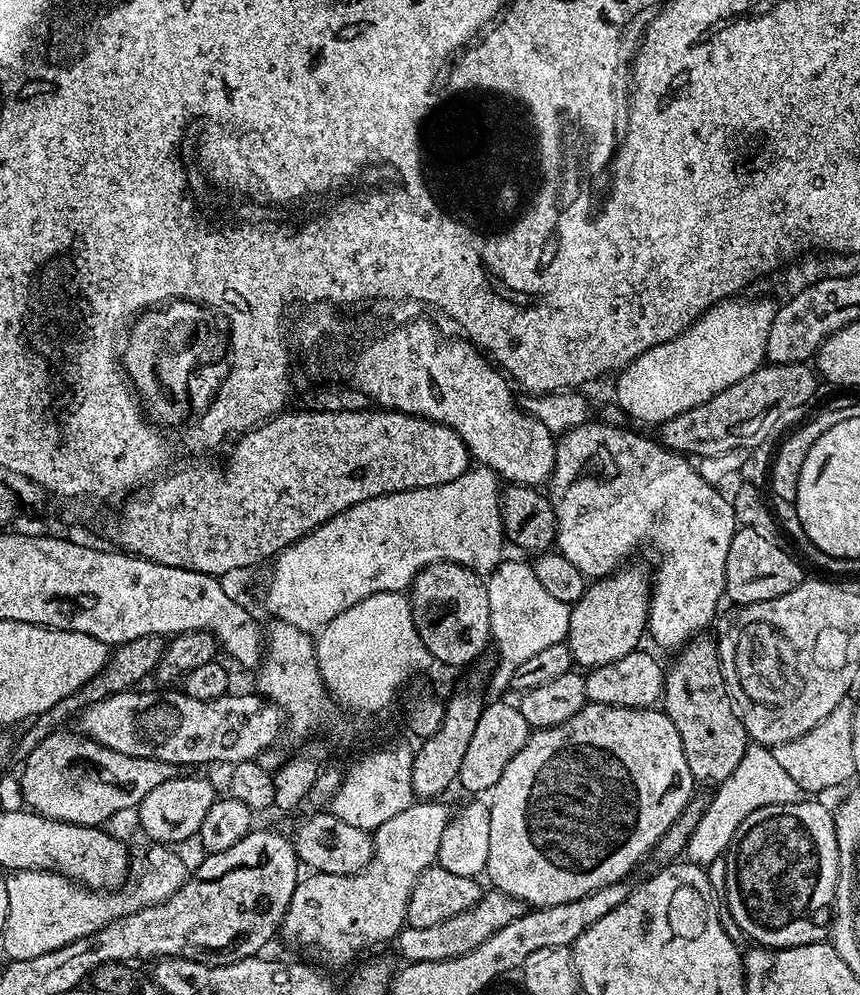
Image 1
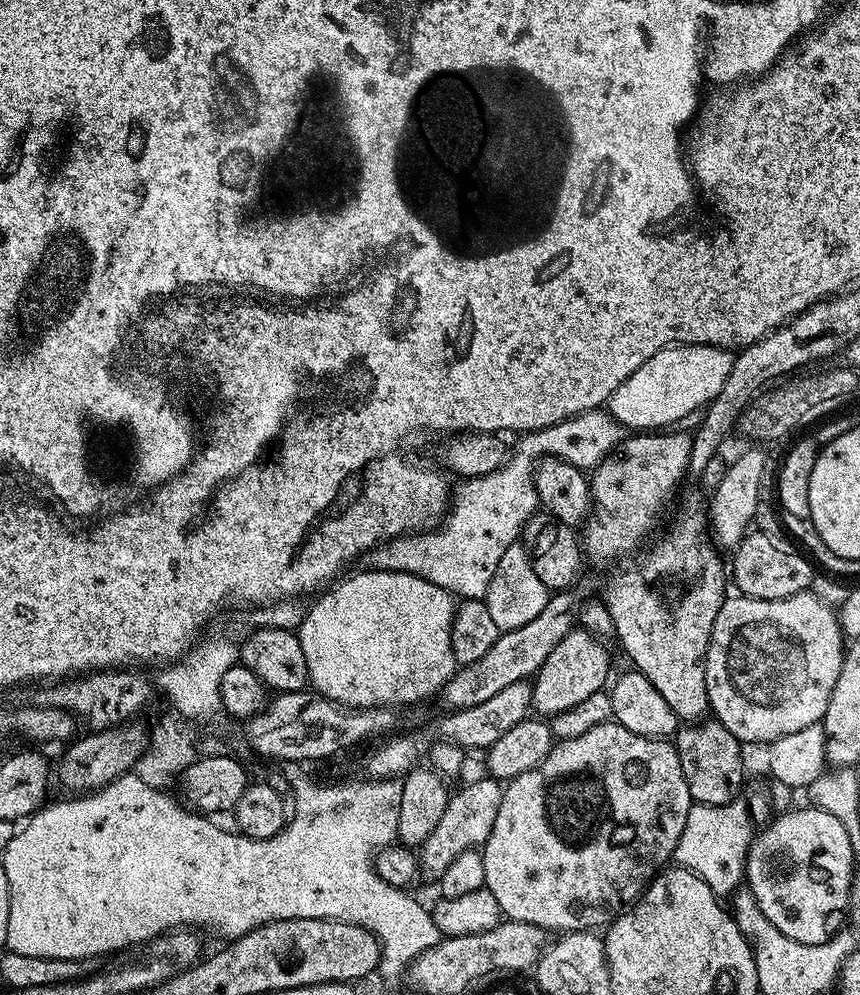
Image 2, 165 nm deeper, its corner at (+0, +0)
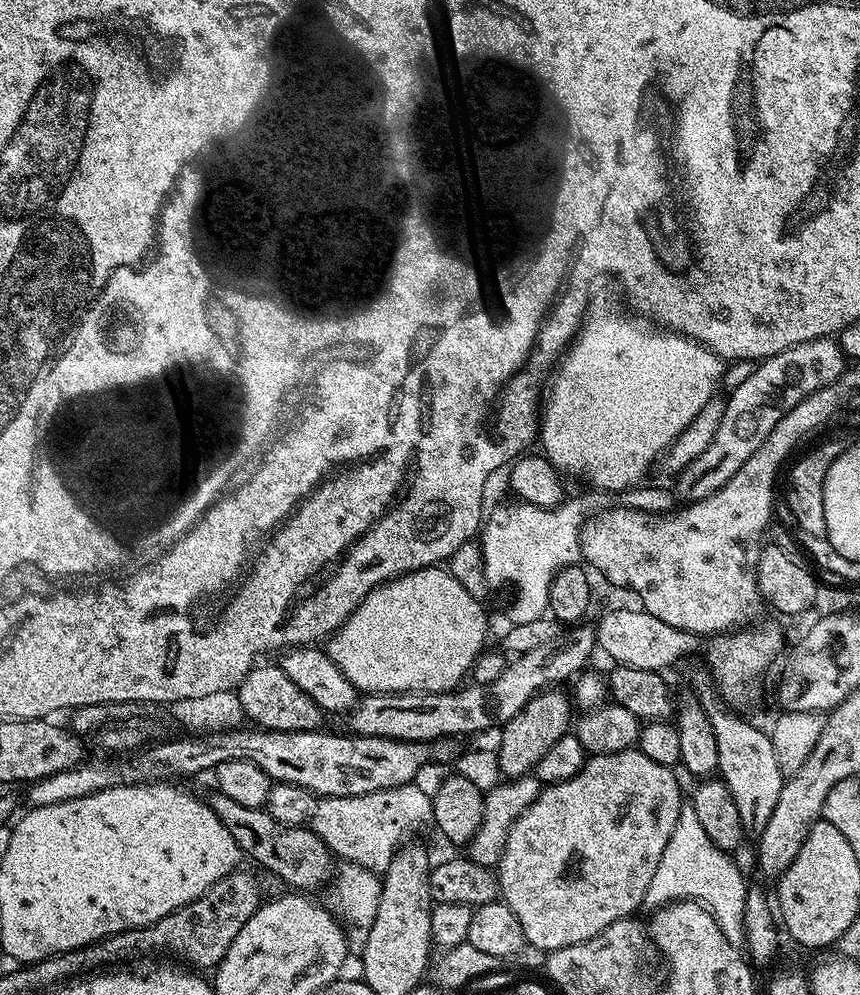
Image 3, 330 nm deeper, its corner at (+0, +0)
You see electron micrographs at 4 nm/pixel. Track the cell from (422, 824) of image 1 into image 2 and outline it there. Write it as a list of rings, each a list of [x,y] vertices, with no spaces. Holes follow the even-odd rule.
[[[491,778],[476,780],[465,788],[460,788],[451,793],[448,798],[446,810],[442,810],[442,819],[438,826],[419,845],[418,855],[420,866],[425,877],[438,878],[462,854],[471,848],[479,849],[490,838],[490,830],[494,830],[494,818],[498,818],[498,806],[502,806],[502,794],[504,793],[501,781]]]

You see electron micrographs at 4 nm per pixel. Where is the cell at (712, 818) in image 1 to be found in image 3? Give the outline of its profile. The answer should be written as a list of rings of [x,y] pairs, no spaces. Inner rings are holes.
[[[681,807],[674,834],[670,834],[670,842],[666,842],[666,850],[662,850],[662,862],[658,862],[658,870],[654,870],[654,878],[644,895],[643,907],[655,910],[673,900],[698,900],[716,919],[726,940],[741,947],[745,943],[744,920],[749,885],[732,859],[729,853],[710,842],[692,807]]]

